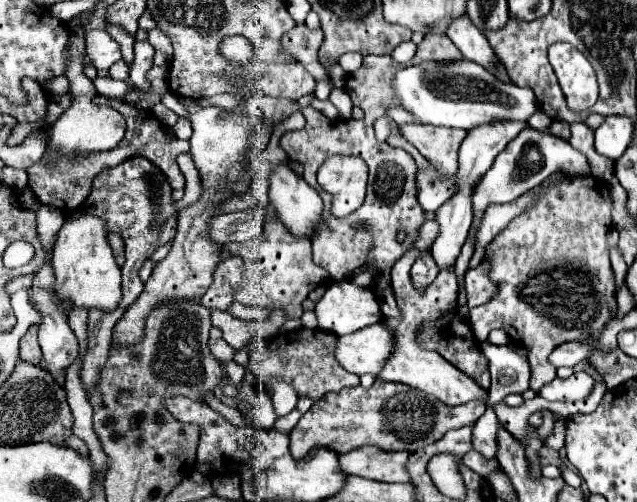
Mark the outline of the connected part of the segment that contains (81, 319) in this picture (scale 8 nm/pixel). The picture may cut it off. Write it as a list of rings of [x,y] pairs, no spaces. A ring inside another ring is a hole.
[[[72,309],[70,311],[70,315],[68,315],[68,325],[74,329],[74,333],[76,333],[76,337],[80,339],[80,355],[78,357],[82,357],[84,355],[84,351],[86,351],[86,347],[84,347],[84,343],[86,343],[86,317],[88,317],[88,311],[84,309]]]

